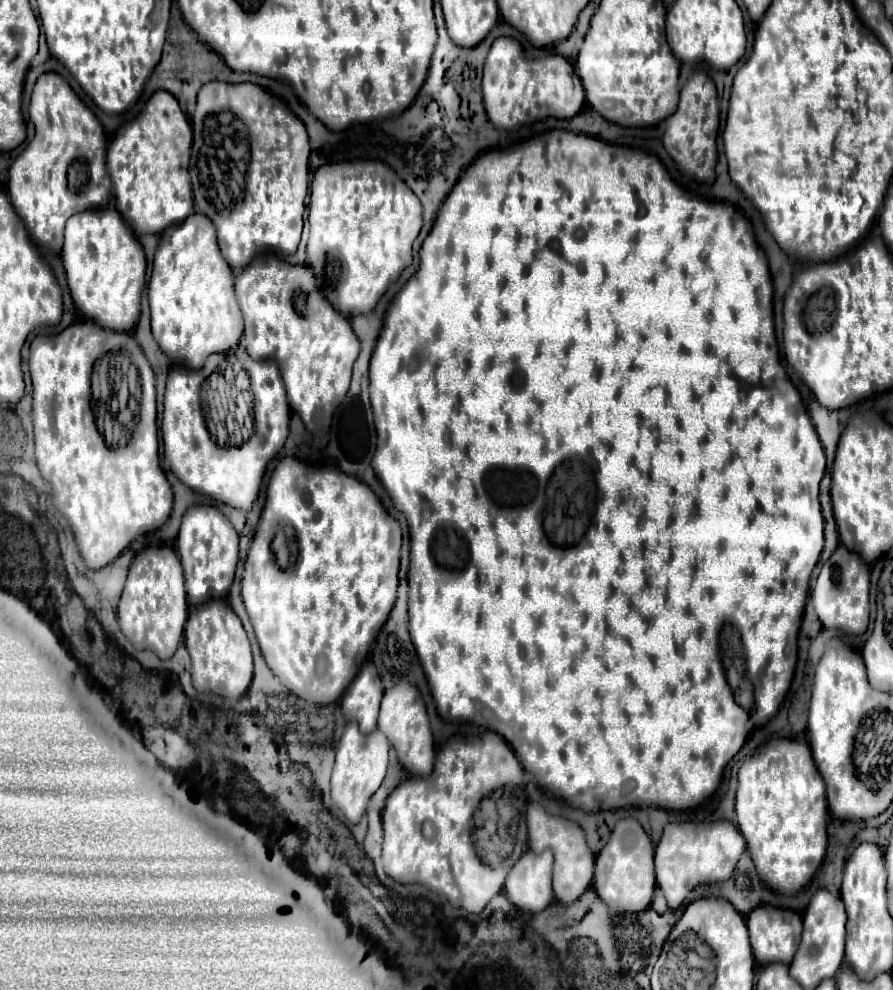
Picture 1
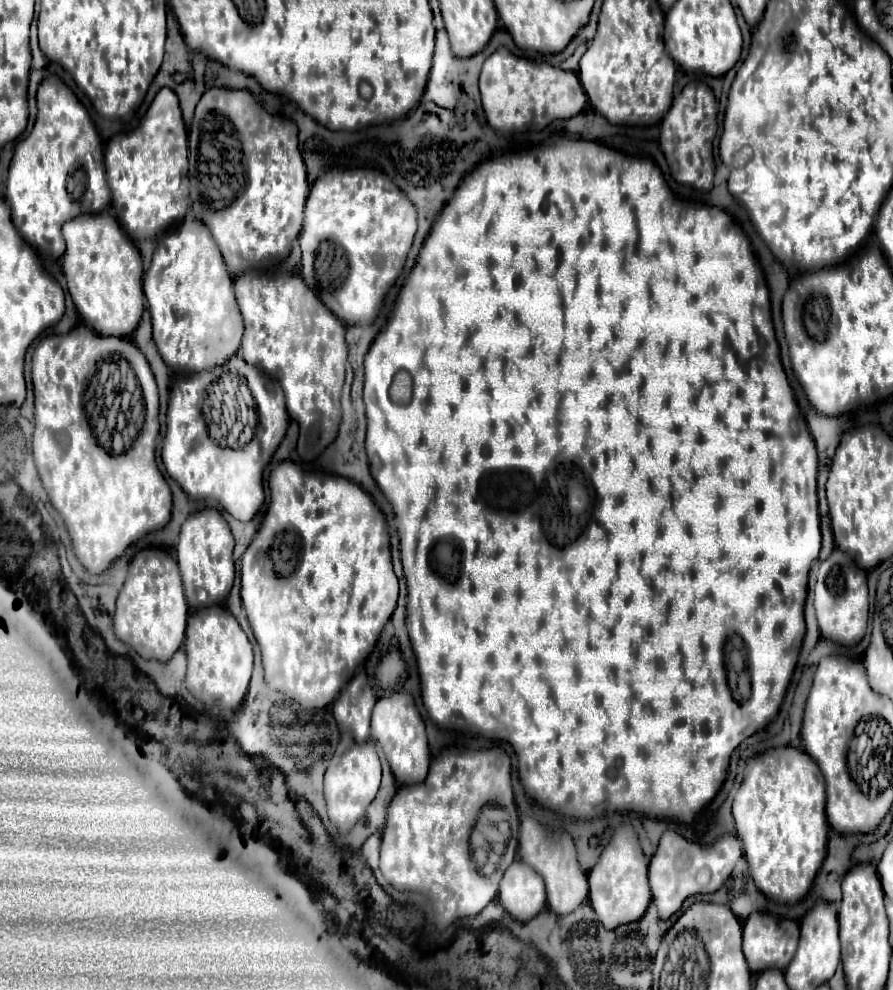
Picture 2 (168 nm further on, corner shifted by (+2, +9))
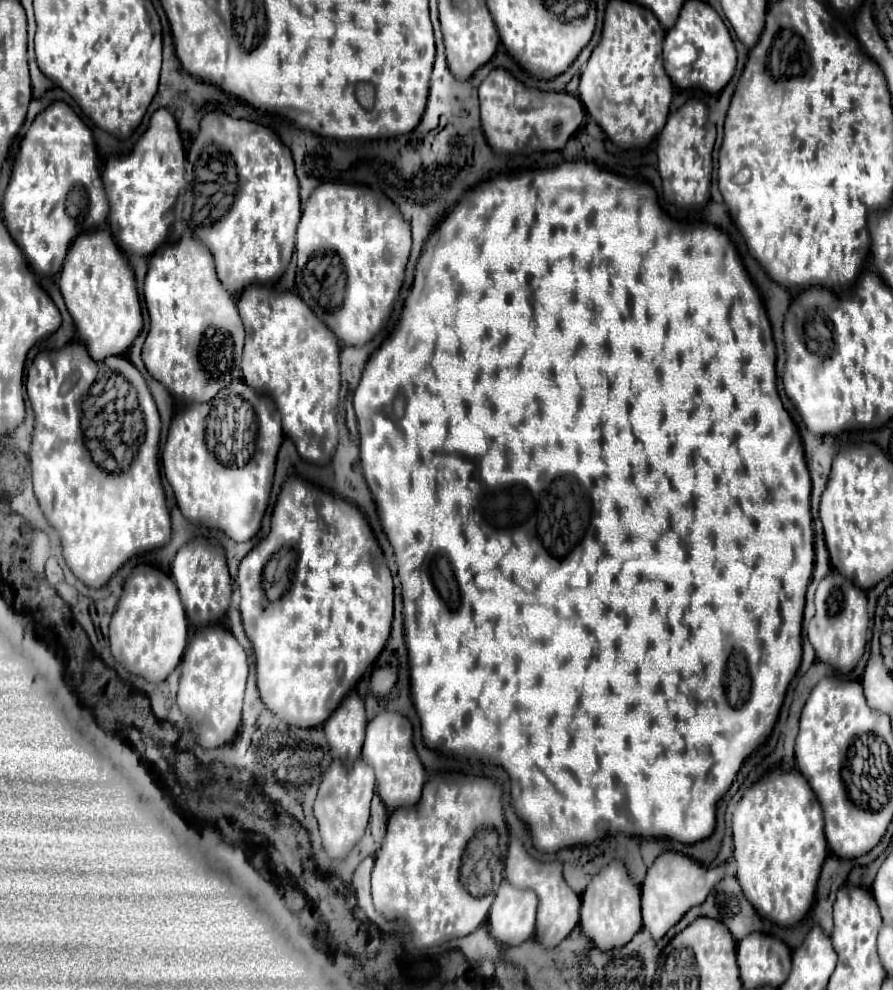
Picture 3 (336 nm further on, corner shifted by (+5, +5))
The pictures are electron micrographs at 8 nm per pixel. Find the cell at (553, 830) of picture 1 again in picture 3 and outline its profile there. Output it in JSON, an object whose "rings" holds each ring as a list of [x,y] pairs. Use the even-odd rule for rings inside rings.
{"rings":[[[512,838],[506,864],[504,864],[504,878],[514,886],[514,888],[530,888],[538,894],[540,898],[540,908],[538,908],[538,920],[536,920],[536,934],[534,938],[544,946],[544,948],[554,948],[558,946],[578,924],[580,920],[580,896],[574,894],[568,884],[562,878],[562,864],[560,862],[538,862],[534,860],[522,846],[520,840]]]}

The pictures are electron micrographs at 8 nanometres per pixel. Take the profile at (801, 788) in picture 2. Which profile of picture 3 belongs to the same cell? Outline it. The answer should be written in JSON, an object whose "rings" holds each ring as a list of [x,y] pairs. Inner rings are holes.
{"rings":[[[776,770],[752,784],[732,816],[736,878],[754,910],[778,926],[798,924],[814,904],[816,882],[828,856],[822,808],[796,770]]]}

